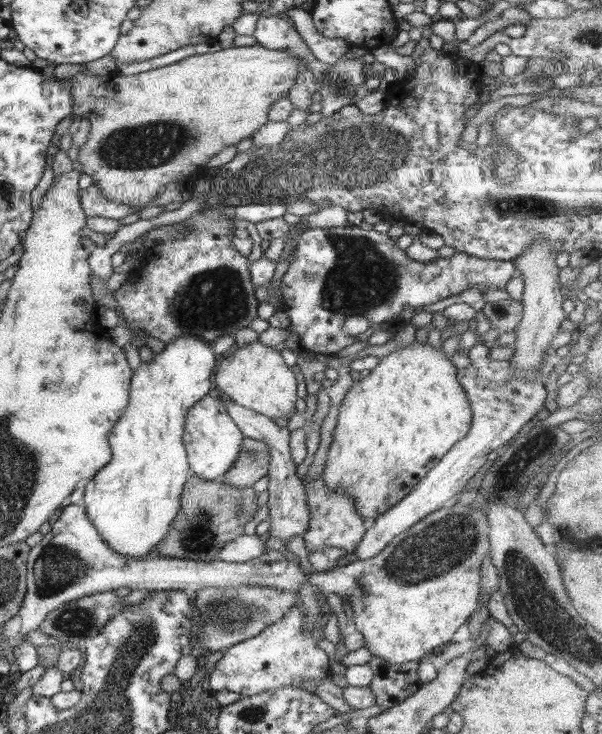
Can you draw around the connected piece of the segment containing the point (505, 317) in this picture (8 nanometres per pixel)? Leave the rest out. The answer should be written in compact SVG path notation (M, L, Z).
M498 300L487 303L481 311L490 322L492 329L500 335L514 331L520 324L523 305L516 300Z

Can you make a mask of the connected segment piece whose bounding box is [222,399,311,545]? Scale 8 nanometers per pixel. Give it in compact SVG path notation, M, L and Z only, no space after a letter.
M230 399L222 400L226 407L226 412L232 417L232 420L240 428L245 438L258 440L264 442L268 446L271 461L269 462L269 500L267 503L269 511L270 522L270 537L279 538L282 544L286 545L289 538L292 536L299 536L303 538L303 534L307 532L309 527L309 506L307 505L307 496L303 486L303 479L296 475L297 464L294 463L290 455L289 440L291 432L288 427L280 427L274 420L258 414L245 406L240 406L237 402Z

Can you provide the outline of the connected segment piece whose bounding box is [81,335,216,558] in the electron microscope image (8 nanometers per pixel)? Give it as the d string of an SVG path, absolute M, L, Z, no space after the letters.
M186 335L166 343L162 352L155 354L146 363L142 361L138 370L132 374L128 406L108 436L112 449L111 461L88 482L84 482L84 497L81 501L93 527L114 552L128 558L146 558L155 553L162 539L166 538L180 510L184 485L195 475L188 464L183 440L186 415L199 400L215 392L215 371L214 344L202 341L200 337Z

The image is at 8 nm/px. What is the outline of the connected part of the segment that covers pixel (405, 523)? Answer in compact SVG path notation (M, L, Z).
M476 344L469 351L470 366L466 369L462 368L458 372L458 382L465 390L468 400L470 401L470 408L472 411L471 425L468 434L462 438L446 455L438 461L438 464L428 474L426 478L422 478L418 485L416 485L410 494L407 494L400 502L397 502L390 510L375 518L374 524L368 529L358 546L354 550L357 560L366 560L380 554L400 534L420 522L425 516L440 510L452 496L456 496L461 489L466 487L470 478L478 474L478 470L484 466L488 454L492 451L499 451L501 447L508 446L513 442L518 432L522 430L522 426L526 426L537 412L543 410L544 400L546 400L546 388L544 388L544 381L550 376L554 370L554 361L550 359L549 355L542 361L542 366L538 370L538 374L532 380L516 380L512 378L512 366L509 360L490 360L489 346L487 344Z

